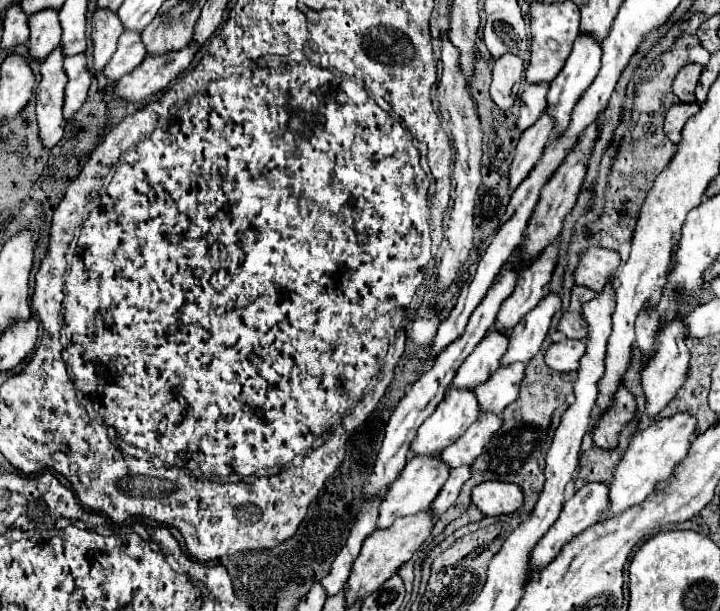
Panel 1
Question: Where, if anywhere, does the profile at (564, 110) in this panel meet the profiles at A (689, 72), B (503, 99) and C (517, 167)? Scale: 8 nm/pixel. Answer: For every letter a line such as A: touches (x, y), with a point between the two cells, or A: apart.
A: apart
B: apart
C: touches (553, 119)

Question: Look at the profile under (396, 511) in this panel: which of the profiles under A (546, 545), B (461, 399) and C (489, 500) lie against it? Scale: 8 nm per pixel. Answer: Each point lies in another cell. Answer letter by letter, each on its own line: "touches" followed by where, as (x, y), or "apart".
A: apart
B: touches (424, 455)
C: apart

